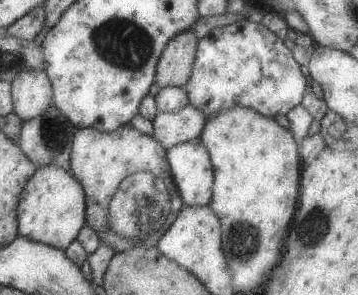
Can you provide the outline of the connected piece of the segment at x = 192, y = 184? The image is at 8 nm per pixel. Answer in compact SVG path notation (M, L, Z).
M200 138L166 151L171 174L184 206L209 206L215 183L211 155Z

